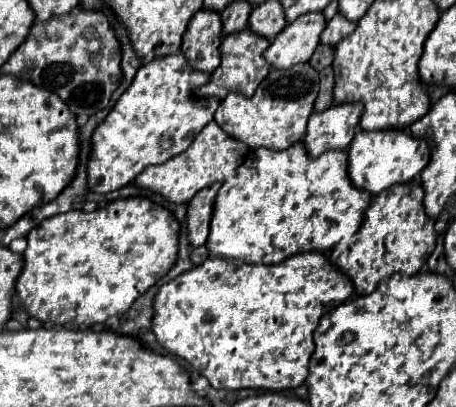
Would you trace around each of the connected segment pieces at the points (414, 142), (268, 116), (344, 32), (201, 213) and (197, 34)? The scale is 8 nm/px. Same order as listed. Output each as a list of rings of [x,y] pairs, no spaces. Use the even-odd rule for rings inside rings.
[[[408,129],[358,131],[348,147],[348,171],[358,189],[378,195],[396,183],[412,181],[428,165],[428,143],[410,135]]]
[[[298,63],[290,69],[272,69],[252,97],[242,93],[228,95],[220,103],[214,119],[230,137],[244,141],[250,149],[286,149],[304,137],[318,89],[320,75],[310,63]]]
[[[336,13],[334,19],[328,21],[328,25],[326,25],[320,41],[322,41],[322,43],[328,43],[328,45],[336,45],[340,39],[348,37],[354,29],[356,29],[356,23],[348,21],[342,13]]]
[[[212,183],[210,187],[198,191],[194,199],[188,203],[188,239],[192,247],[200,247],[206,243],[212,219],[212,207],[216,193],[222,183]]]
[[[200,9],[184,33],[184,55],[188,63],[200,71],[212,73],[220,65],[222,19],[212,9]]]

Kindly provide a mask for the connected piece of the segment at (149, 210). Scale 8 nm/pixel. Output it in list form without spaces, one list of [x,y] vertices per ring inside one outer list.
[[[146,197],[116,199],[106,209],[68,211],[44,219],[40,227],[28,233],[28,249],[24,251],[24,271],[16,281],[16,295],[22,307],[42,323],[72,323],[76,327],[92,327],[108,317],[126,313],[132,303],[160,281],[174,265],[178,255],[180,223],[162,205]]]

